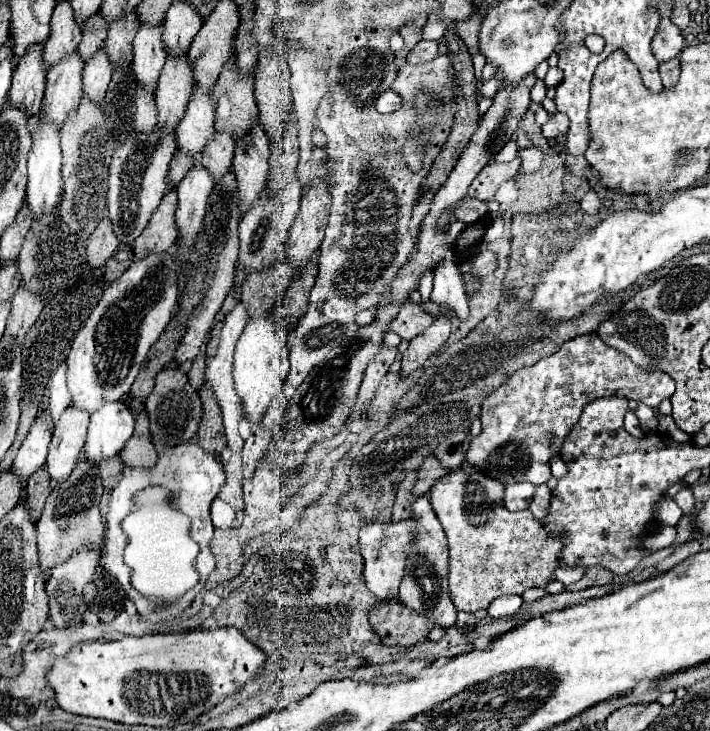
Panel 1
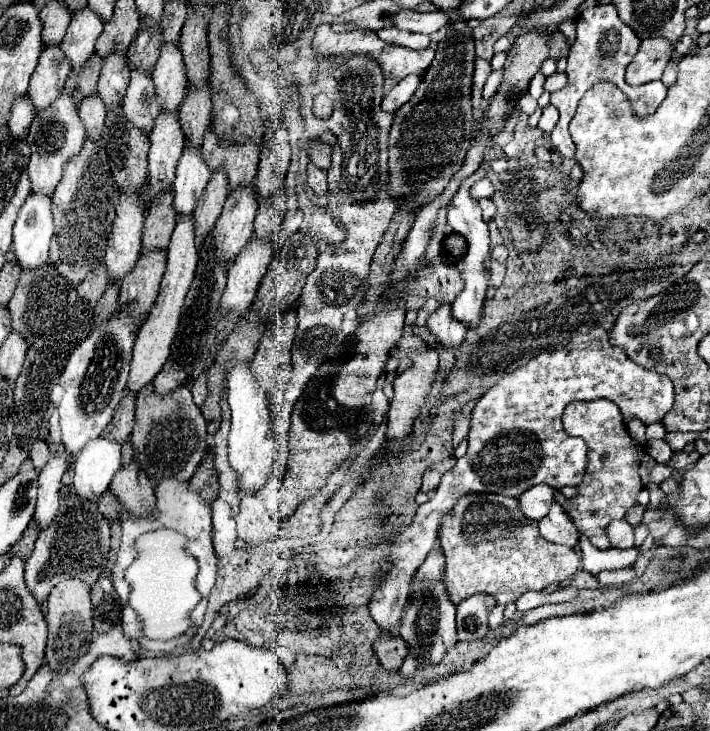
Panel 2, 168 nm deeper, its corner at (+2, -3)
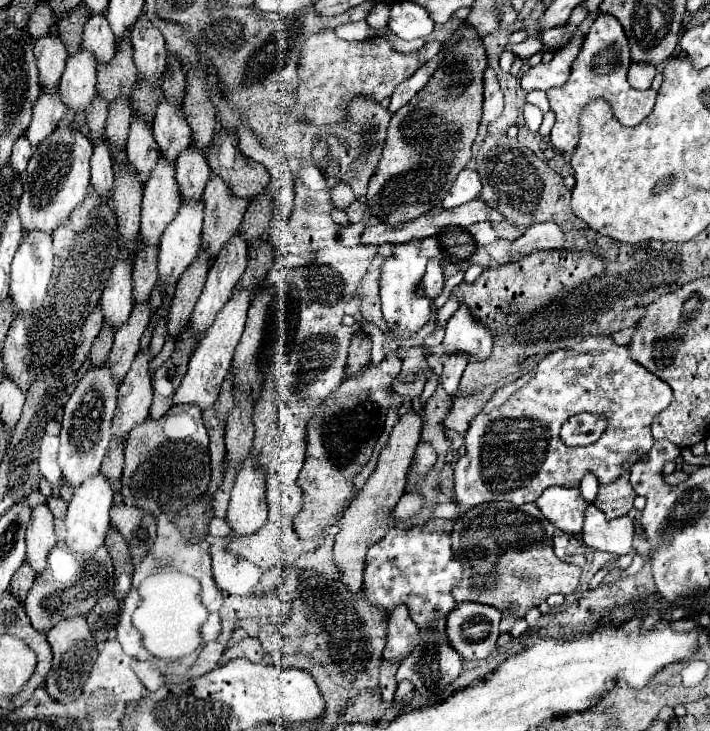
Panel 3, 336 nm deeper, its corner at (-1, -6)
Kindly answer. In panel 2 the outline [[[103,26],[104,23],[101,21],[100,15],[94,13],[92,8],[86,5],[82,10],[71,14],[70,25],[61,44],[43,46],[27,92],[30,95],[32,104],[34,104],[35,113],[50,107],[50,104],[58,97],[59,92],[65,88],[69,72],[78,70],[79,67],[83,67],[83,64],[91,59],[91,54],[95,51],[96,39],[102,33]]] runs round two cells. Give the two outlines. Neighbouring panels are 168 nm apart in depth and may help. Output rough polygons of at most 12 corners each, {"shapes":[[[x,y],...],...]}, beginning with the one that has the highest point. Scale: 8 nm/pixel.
{"shapes":[[[88,5],[71,14],[61,47],[72,70],[91,59],[102,33]],[[43,46],[27,92],[35,113],[65,88],[71,63]]]}

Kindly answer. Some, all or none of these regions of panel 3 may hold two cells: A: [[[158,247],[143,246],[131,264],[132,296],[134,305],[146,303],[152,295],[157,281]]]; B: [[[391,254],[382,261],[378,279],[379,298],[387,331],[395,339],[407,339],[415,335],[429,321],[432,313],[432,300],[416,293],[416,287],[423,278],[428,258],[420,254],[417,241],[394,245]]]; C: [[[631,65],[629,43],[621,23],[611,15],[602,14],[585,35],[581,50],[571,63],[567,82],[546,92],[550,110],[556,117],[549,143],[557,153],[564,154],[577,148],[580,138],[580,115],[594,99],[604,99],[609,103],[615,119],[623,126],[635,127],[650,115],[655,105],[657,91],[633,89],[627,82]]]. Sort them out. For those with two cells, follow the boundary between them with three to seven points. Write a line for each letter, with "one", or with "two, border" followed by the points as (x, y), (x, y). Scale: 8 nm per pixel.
A: one
B: one
C: one

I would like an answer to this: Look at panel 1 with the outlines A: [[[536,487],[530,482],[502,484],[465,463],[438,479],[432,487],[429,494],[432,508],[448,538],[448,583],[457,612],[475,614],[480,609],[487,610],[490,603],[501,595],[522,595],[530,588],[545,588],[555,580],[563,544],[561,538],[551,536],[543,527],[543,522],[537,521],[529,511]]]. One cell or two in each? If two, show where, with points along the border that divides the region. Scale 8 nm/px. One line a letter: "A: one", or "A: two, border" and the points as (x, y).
A: two, border (505, 485), (503, 505), (510, 511), (528, 509)

